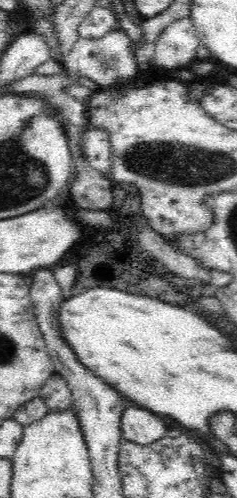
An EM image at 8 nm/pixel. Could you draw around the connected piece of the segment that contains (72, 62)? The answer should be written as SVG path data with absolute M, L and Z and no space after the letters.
M119 28L97 39L79 38L68 56L64 57L62 65L66 71L91 79L100 89L109 89L109 87L113 89L117 85L124 85L130 82L132 77L137 76L139 71L134 43L124 30Z

